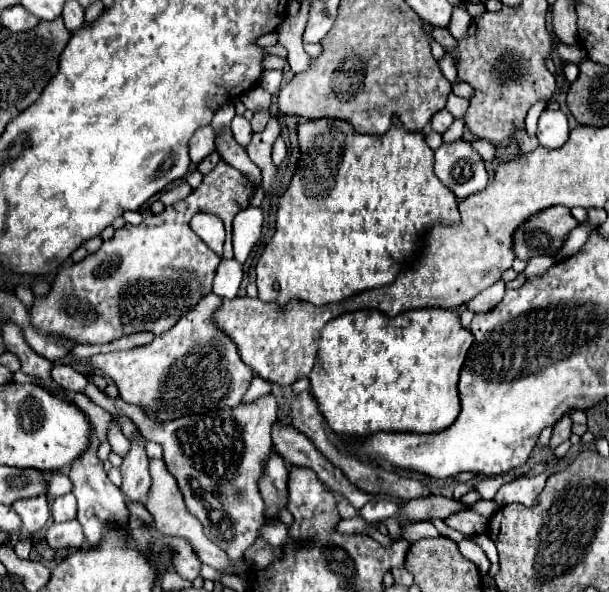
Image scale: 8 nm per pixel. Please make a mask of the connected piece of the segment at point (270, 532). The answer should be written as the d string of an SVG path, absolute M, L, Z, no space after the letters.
M266 523L264 529L260 529L260 537L270 541L274 547L282 547L288 539L288 527L284 523Z

